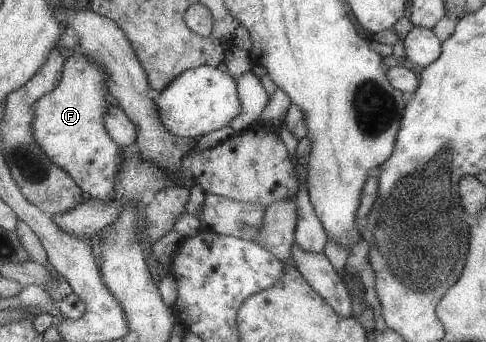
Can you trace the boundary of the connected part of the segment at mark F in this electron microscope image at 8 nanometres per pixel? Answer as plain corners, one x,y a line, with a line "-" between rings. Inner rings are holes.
76,51
72,57
66,60
62,83
52,92
48,92
41,100
34,104
34,136
42,150
50,154
50,158
62,166
66,172
72,174
72,178
78,182
78,185
84,192
88,192
92,199
112,200
116,194
116,178
122,170
122,156
124,152
122,146
110,136
110,130
106,128
106,114
108,108
112,108
112,103
108,99
112,92
108,90
110,86
110,74
92,62
86,54

